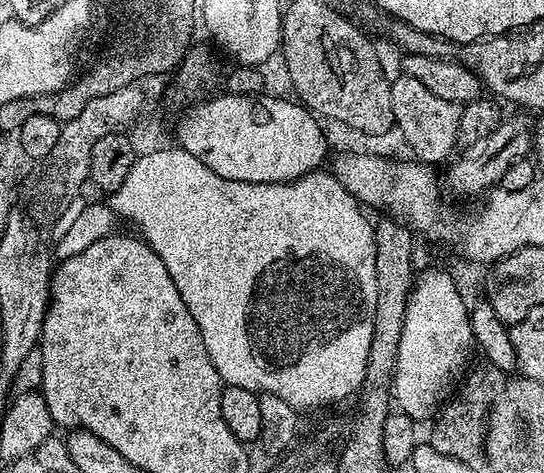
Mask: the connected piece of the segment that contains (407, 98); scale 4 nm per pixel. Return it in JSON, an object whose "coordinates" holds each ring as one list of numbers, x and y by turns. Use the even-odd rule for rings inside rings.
{"coordinates":[[398,74,398,77,390,80,390,93,396,132,402,135,403,142,410,147,409,155,418,163,431,166,438,166,441,160,449,161,450,151,459,147,462,105,432,94,432,90,427,90,422,83,416,82,416,78,405,74]]}

